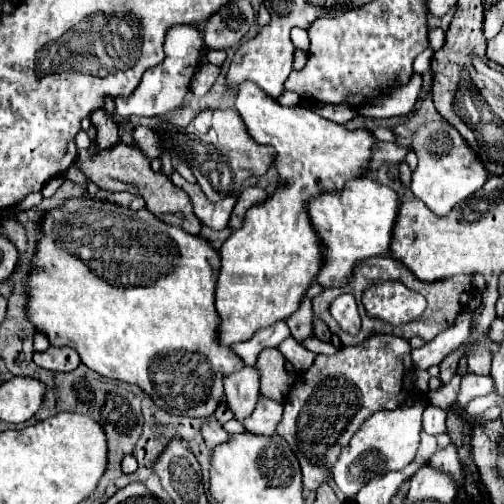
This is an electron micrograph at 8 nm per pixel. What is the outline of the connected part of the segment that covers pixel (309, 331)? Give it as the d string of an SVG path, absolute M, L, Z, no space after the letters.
M304 297L302 305L298 309L298 313L290 315L290 319L286 319L286 323L290 325L292 337L296 337L298 341L304 341L308 337L314 337L314 311L312 311L312 299Z

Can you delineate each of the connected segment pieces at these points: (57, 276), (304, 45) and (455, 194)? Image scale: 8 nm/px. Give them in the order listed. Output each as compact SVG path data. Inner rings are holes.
M88 195L68 199L62 207L52 209L42 219L42 235L38 241L38 255L32 261L30 281L28 281L28 317L36 325L38 331L44 331L54 347L68 345L78 351L82 363L102 377L126 381L132 385L138 385L142 391L150 395L150 399L164 409L170 415L182 415L182 417L196 417L196 419L208 419L214 415L214 411L222 405L226 399L224 395L224 377L242 369L244 361L232 351L232 347L226 347L220 343L220 315L214 307L214 289L220 273L220 253L212 247L212 243L204 237L194 237L178 227L170 227L162 223L158 217L154 217L150 211L130 211L126 207L116 207L108 199L92 199Z
M297 27L293 28L291 30L291 39L296 49L308 51L310 40L306 30Z
M444 121L426 123L416 131L412 147L418 155L418 169L412 173L410 189L420 201L424 201L438 215L448 215L454 205L470 197L488 181L488 171L484 169L484 163L450 123ZM432 151L446 151L446 153L432 153Z

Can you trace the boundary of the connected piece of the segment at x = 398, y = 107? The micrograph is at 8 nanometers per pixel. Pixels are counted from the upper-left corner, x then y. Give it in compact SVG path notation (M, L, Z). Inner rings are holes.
M414 73L410 77L410 83L404 85L402 89L394 89L392 93L379 97L371 102L367 102L361 109L359 108L358 114L365 117L374 118L390 118L394 115L408 115L416 101L418 95L422 91L422 77L418 73Z

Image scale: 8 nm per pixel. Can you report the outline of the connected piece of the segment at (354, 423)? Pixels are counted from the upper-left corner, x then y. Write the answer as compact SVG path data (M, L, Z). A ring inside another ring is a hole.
M380 337L354 347L342 347L336 355L318 355L314 365L306 373L298 375L284 403L284 417L278 425L278 435L288 441L298 457L306 489L316 491L322 483L332 479L332 467L338 461L340 451L372 413L378 409L396 409L400 405L398 395L404 393L404 377L410 377L412 369L410 343L402 337Z

